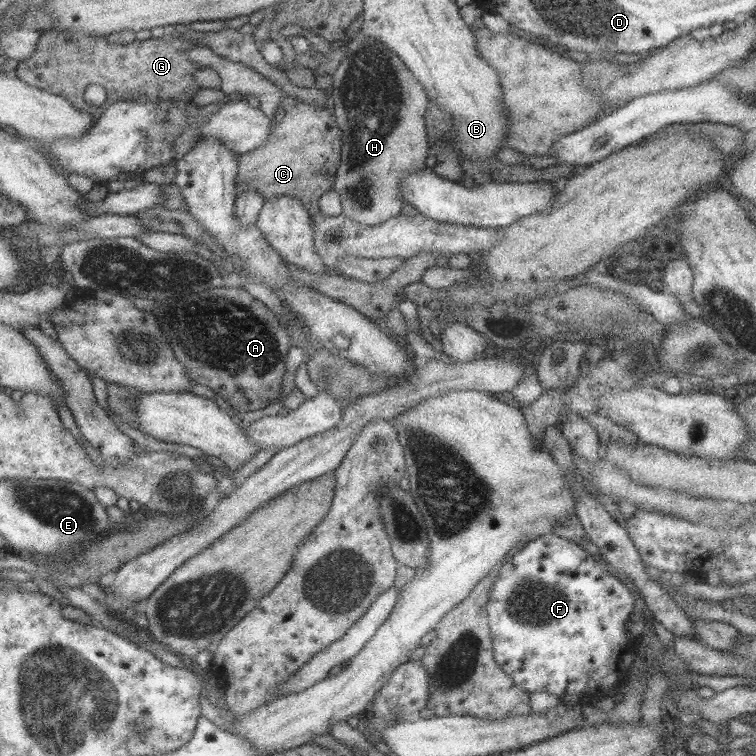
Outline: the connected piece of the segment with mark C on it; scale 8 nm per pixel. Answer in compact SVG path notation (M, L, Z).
M291 102L281 121L272 126L263 144L240 155L237 162L235 196L245 189L257 189L265 199L291 196L305 205L310 214L319 212L317 198L331 191L333 174L339 164L341 130L329 109L316 103Z

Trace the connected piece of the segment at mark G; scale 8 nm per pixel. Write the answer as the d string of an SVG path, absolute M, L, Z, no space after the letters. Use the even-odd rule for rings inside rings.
M46 30L40 33L34 52L31 52L26 60L18 62L13 74L29 86L35 86L43 92L65 98L73 107L90 115L102 113L111 103L119 101L120 97L121 100L130 100L128 94L135 91L141 99L173 99L173 101L189 104L193 94L202 88L195 80L201 67L189 63L186 58L188 48L194 44L196 43L189 43L186 38L170 30L157 32L143 42L135 40L129 45L110 44L106 37L99 35ZM89 84L98 84L104 88L106 99L102 105L96 107L83 101L83 90Z

